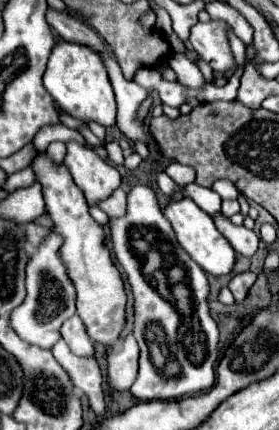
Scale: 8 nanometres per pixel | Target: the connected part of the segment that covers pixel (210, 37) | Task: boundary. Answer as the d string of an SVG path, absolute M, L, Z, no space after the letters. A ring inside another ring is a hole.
M212 19L208 23L196 23L190 29L192 47L216 73L230 73L236 65L234 53L228 43L230 29L232 27L226 21L218 19Z

